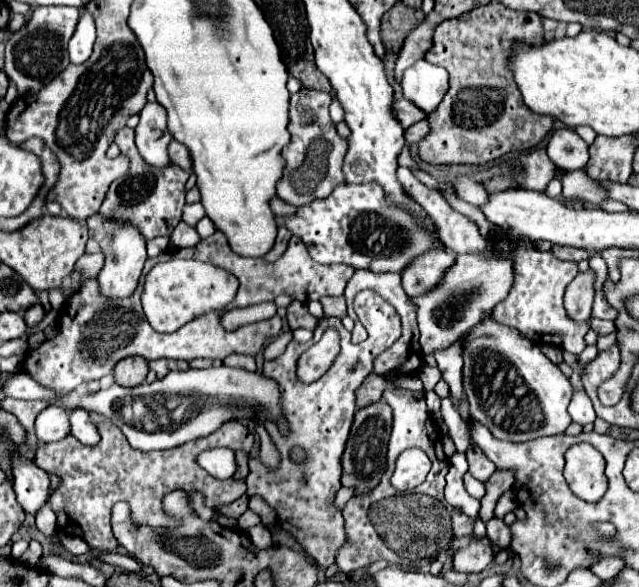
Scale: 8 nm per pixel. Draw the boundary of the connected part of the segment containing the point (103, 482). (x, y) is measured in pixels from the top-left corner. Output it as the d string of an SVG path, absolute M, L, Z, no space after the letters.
M230 420L230 422L224 422L214 434L208 434L206 438L198 438L194 442L186 442L182 446L176 446L176 448L170 448L170 450L152 450L152 452L142 452L142 450L134 450L128 442L126 442L126 436L118 430L118 426L114 426L112 422L102 422L98 426L100 430L100 444L96 446L84 446L80 444L74 436L66 436L64 440L58 440L58 442L50 442L50 444L42 444L38 448L38 454L36 454L36 464L40 468L44 468L46 472L50 474L58 474L62 476L62 484L58 486L58 490L50 496L51 507L58 514L58 530L60 532L66 532L70 536L78 536L82 540L88 542L90 548L94 550L102 550L102 552L112 552L116 550L118 542L112 534L112 526L110 526L110 510L116 502L124 500L124 502L130 502L130 508L132 508L132 518L140 524L148 524L148 526L174 526L178 524L174 518L166 516L162 512L162 498L164 494L172 492L172 490L186 490L188 494L192 490L200 490L206 494L206 506L210 506L212 510L216 510L218 506L222 504L230 504L234 500L238 500L244 492L246 492L246 484L242 480L236 480L236 478L230 478L230 480L216 480L212 478L206 470L202 470L198 464L196 464L196 456L202 452L202 450L208 450L208 448L216 448L216 446L228 446L232 450L250 450L252 444L254 444L254 436L252 432L242 426L240 422L236 420Z

